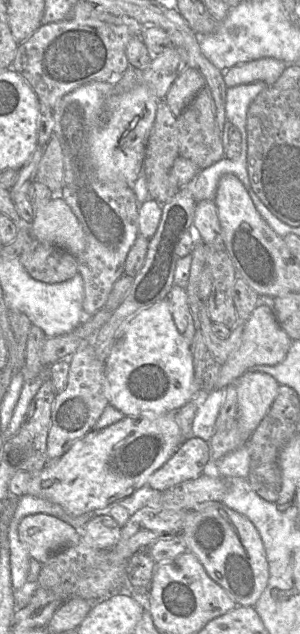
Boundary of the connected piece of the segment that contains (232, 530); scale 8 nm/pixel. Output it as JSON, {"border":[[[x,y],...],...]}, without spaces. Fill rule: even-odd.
{"border":[[[223,502],[188,511],[181,531],[187,551],[194,554],[211,579],[221,586],[237,606],[253,607],[269,579],[262,538],[255,525]]]}

